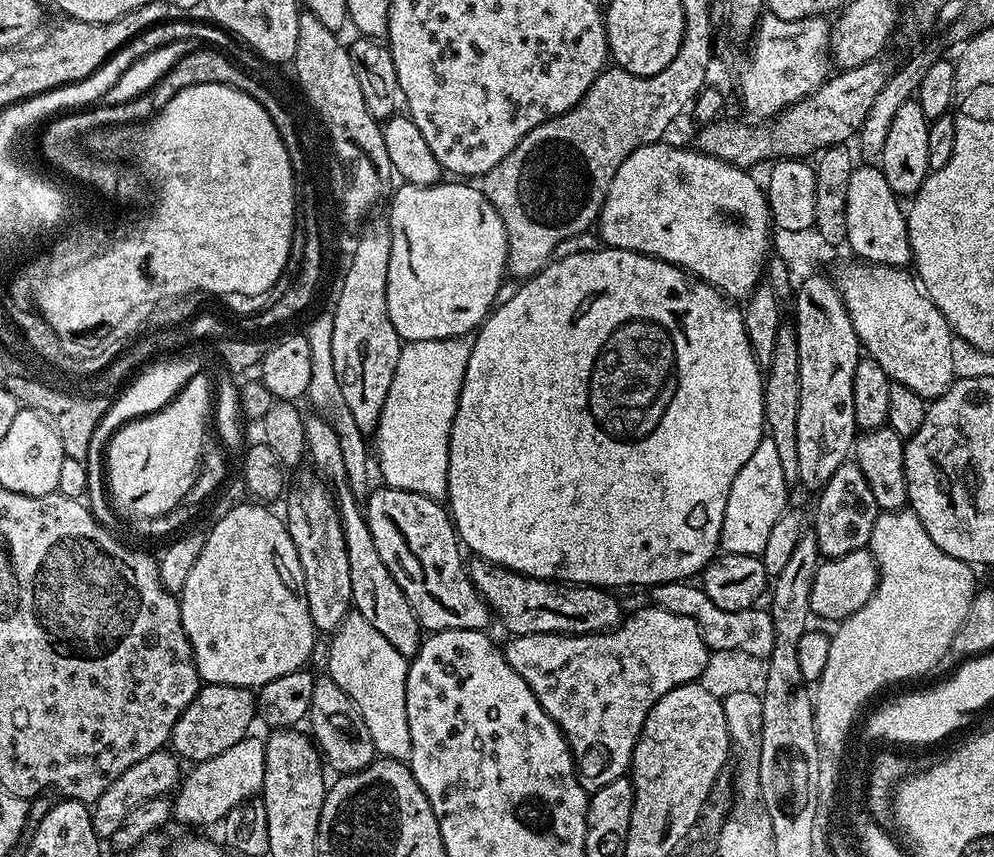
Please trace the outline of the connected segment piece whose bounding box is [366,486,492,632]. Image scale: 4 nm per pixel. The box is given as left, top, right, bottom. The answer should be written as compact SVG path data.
M373 487L366 497L366 517L370 534L373 535L379 557L409 600L422 628L428 632L441 632L446 629L485 631L489 622L492 622L492 611L468 576L465 557L460 557L462 545L447 507L439 500L431 500L410 490L379 487Z

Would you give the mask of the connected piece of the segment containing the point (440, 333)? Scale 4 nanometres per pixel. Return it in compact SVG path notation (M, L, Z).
M452 182L447 184L405 184L399 185L400 189L396 193L393 191L392 205L386 211L386 219L390 226L390 270L386 270L386 306L390 314L390 322L394 322L394 330L398 330L401 341L410 340L445 340L455 336L466 336L475 333L484 319L488 316L494 296L498 293L498 288L506 279L508 272L508 235L506 226L494 210L492 203L486 198L486 194L472 182Z

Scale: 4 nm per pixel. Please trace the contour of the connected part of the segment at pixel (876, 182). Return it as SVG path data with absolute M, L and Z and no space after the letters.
M861 163L850 174L850 191L846 193L846 244L860 255L857 257L861 261L902 269L912 264L908 221L899 203L896 191L875 163Z

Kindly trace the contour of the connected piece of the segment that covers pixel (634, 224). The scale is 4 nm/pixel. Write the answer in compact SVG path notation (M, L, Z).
M669 142L644 144L618 166L610 190L600 211L598 229L605 245L631 252L641 252L682 268L695 279L723 292L733 302L752 295L761 283L764 259L773 247L774 225L768 211L768 198L763 187L756 185L751 171L735 168L704 152L675 148Z

